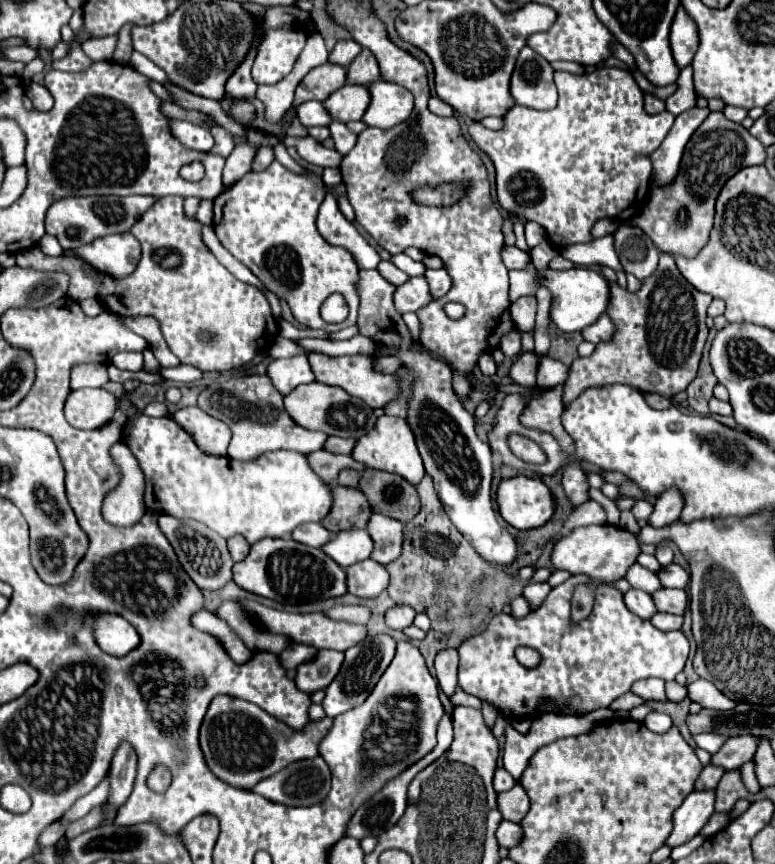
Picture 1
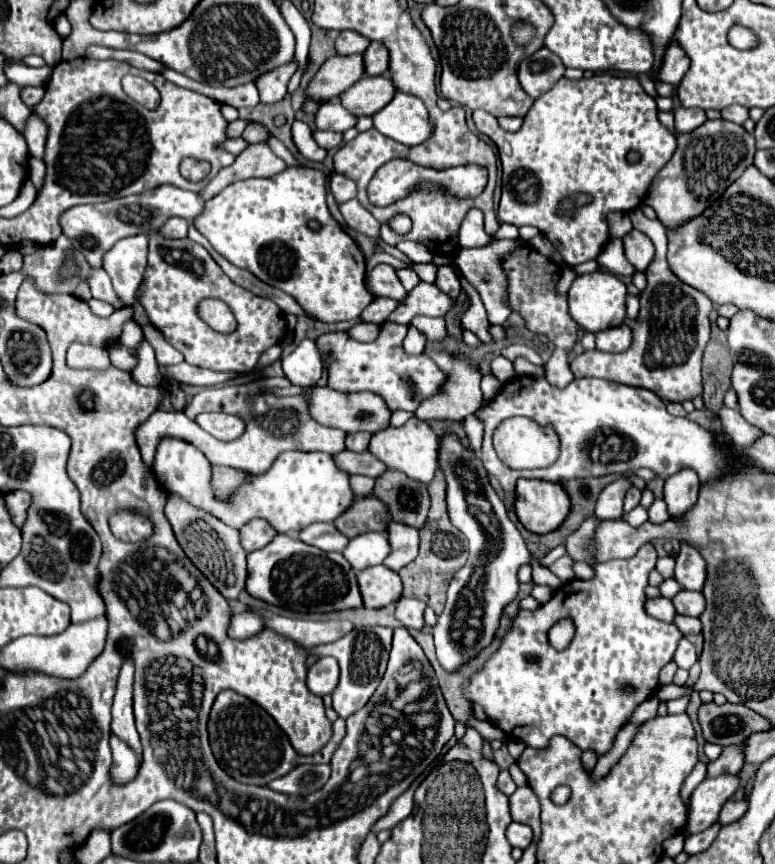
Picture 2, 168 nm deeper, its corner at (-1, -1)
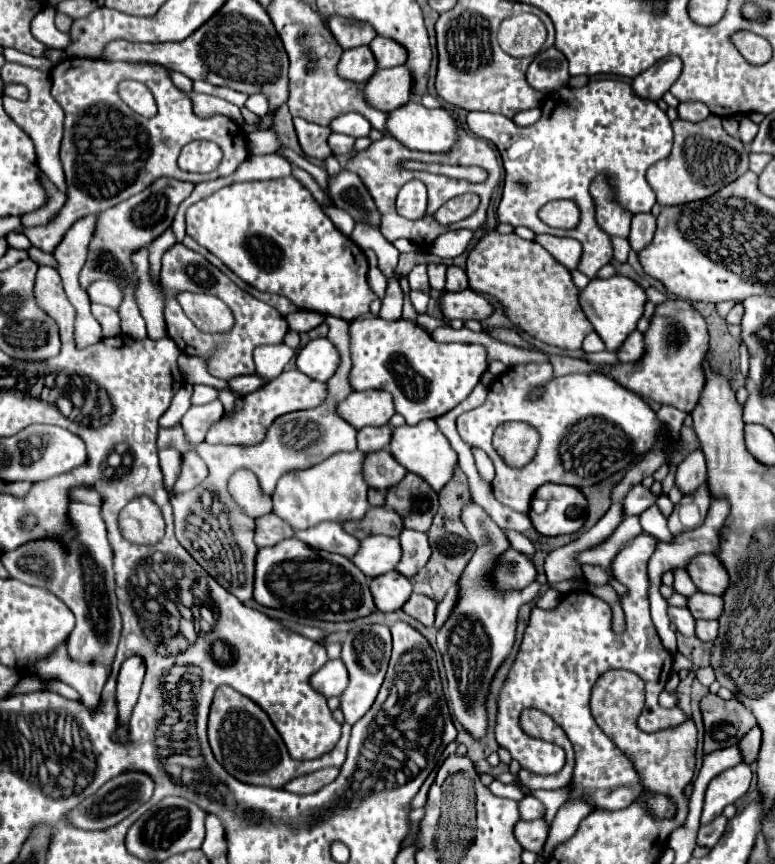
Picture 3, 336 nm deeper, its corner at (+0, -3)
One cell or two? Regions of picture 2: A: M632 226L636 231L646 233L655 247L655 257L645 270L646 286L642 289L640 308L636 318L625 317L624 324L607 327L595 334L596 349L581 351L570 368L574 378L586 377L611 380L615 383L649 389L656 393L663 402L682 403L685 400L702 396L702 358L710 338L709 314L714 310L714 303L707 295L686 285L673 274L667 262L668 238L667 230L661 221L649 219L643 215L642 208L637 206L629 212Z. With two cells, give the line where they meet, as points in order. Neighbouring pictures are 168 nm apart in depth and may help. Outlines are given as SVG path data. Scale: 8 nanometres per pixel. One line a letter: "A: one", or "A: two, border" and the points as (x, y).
A: two, border (623, 324), (631, 333), (631, 342), (627, 348), (620, 352), (596, 349)

